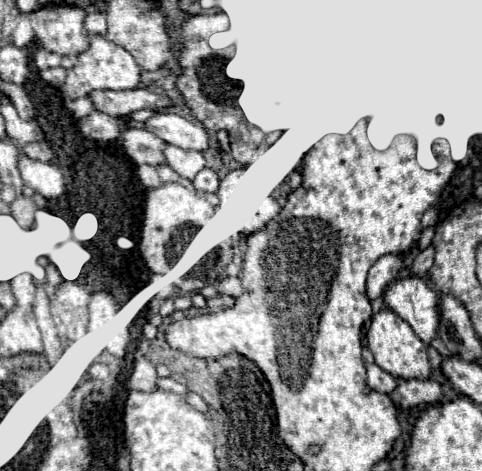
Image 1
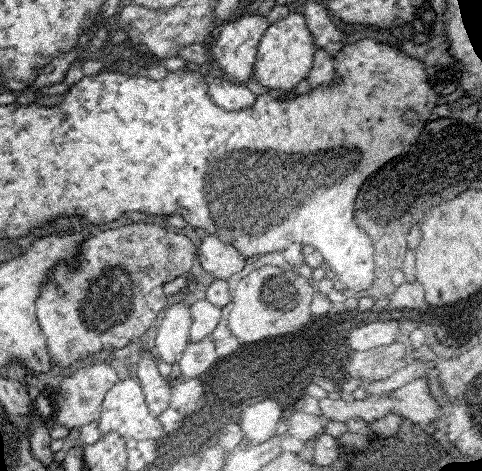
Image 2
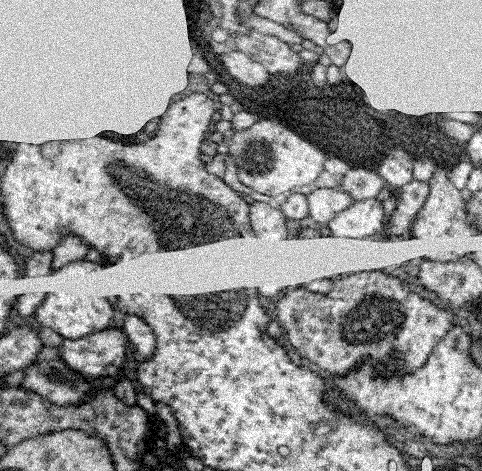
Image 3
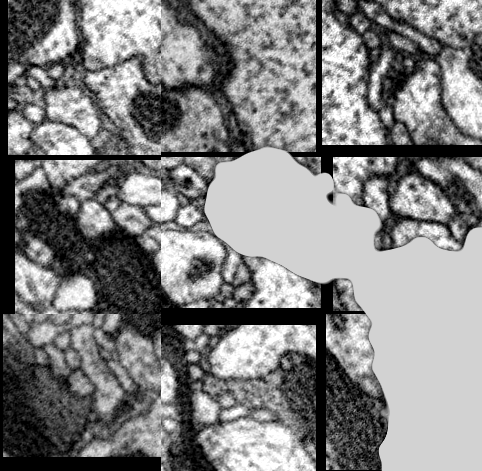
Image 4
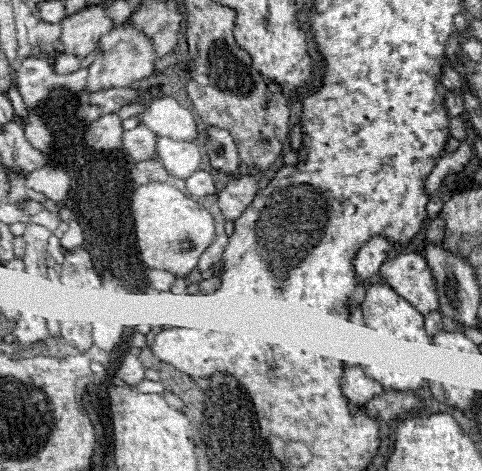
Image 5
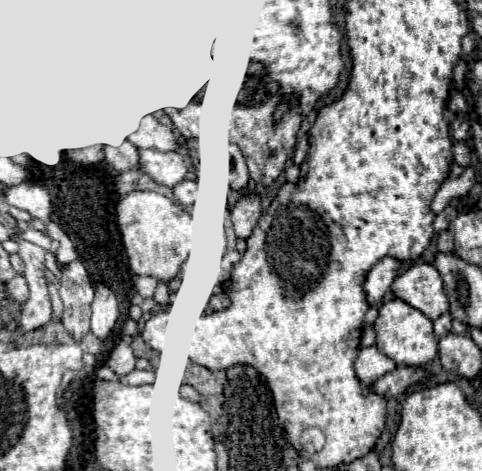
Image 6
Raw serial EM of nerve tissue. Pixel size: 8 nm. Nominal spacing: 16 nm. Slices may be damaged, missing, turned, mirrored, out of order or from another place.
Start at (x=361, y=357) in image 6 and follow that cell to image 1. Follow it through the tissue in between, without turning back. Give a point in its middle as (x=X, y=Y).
(x=377, y=380)

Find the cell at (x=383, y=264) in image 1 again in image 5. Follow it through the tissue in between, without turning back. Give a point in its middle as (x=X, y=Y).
(x=368, y=261)

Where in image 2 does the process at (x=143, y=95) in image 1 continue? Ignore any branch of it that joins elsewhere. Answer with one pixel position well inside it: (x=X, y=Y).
(x=157, y=392)

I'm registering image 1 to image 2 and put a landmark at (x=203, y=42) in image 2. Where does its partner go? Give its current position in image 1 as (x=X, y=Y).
(x=429, y=271)

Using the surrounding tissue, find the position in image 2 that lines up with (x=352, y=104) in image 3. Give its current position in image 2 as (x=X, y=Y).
(x=275, y=389)

